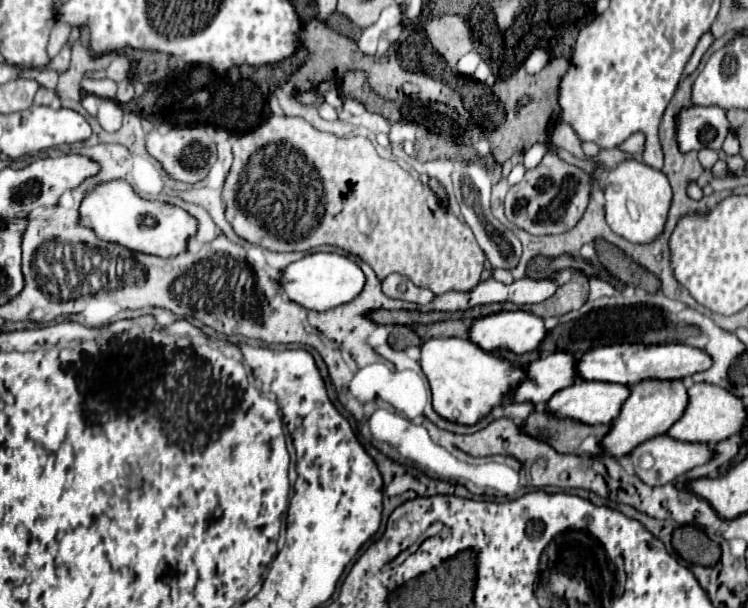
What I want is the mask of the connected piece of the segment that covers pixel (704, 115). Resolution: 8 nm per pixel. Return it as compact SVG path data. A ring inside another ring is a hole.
M690 107L680 111L678 115L678 145L680 151L700 151L704 147L708 149L722 149L722 143L726 135L730 133L730 123L726 119L724 109L720 107Z

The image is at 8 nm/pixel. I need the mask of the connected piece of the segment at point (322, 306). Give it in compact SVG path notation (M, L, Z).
M310 253L310 255L304 255L302 259L290 263L282 271L280 289L290 297L290 301L294 301L306 309L326 311L326 309L352 301L364 287L364 281L366 281L364 273L348 257L338 255L338 253Z

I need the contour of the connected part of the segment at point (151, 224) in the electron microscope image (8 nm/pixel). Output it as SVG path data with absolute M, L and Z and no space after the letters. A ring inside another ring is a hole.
M112 179L86 191L78 209L78 221L86 221L104 243L118 243L130 251L158 257L174 257L182 253L188 237L196 231L196 219L184 209L162 201L146 201L122 179Z

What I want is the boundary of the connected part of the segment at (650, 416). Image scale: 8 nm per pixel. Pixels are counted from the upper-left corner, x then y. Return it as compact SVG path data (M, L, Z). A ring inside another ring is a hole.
M648 379L640 381L630 387L628 399L622 403L622 409L618 417L610 423L610 431L600 441L602 451L610 457L624 457L628 455L636 445L644 443L646 439L652 439L656 435L666 435L668 425L684 413L684 405L688 405L688 393L686 387L680 381L660 381L660 379Z

